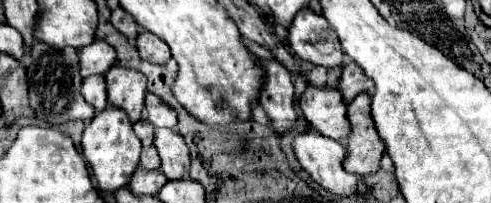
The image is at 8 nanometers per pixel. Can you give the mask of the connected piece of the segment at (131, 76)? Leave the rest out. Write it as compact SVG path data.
M113 66L107 74L107 96L109 104L123 108L129 114L131 122L143 118L143 104L145 104L145 86L147 78L131 68Z

